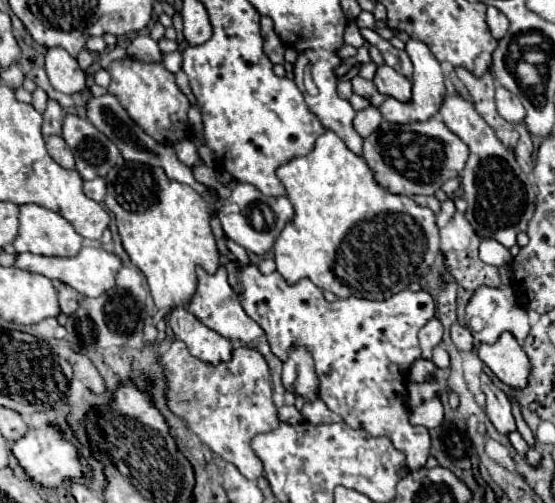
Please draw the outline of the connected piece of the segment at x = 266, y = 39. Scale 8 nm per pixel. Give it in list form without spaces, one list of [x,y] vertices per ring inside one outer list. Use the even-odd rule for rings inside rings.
[[[261,18],[261,36],[263,36],[263,50],[269,56],[273,64],[284,64],[285,62],[285,42],[275,34],[273,30],[273,20],[271,18]]]

